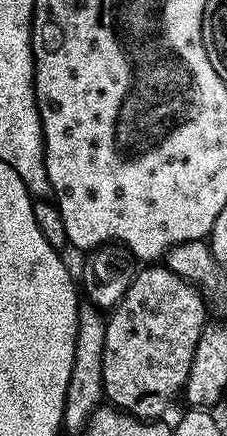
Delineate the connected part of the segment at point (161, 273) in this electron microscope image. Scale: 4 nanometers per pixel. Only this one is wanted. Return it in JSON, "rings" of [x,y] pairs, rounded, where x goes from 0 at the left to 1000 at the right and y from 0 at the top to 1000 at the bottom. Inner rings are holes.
{"rings":[[[634,608],[471,729],[454,810],[467,920],[595,959],[714,961],[753,920],[806,901],[868,780],[921,736],[912,711],[916,695],[868,658],[714,608]]]}

